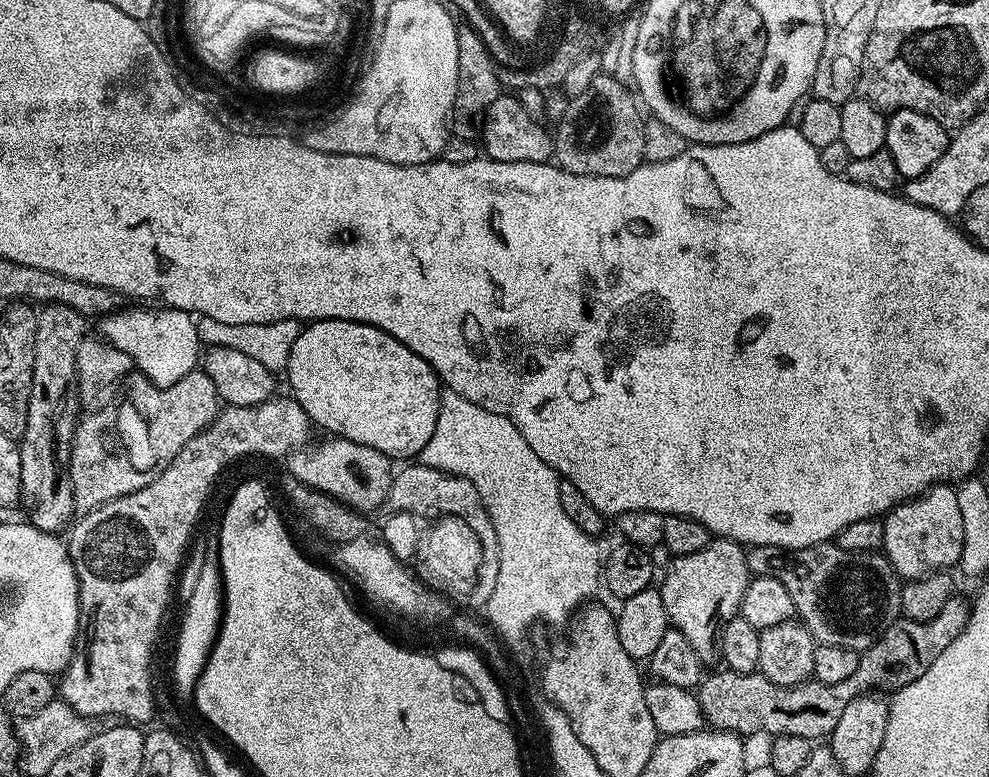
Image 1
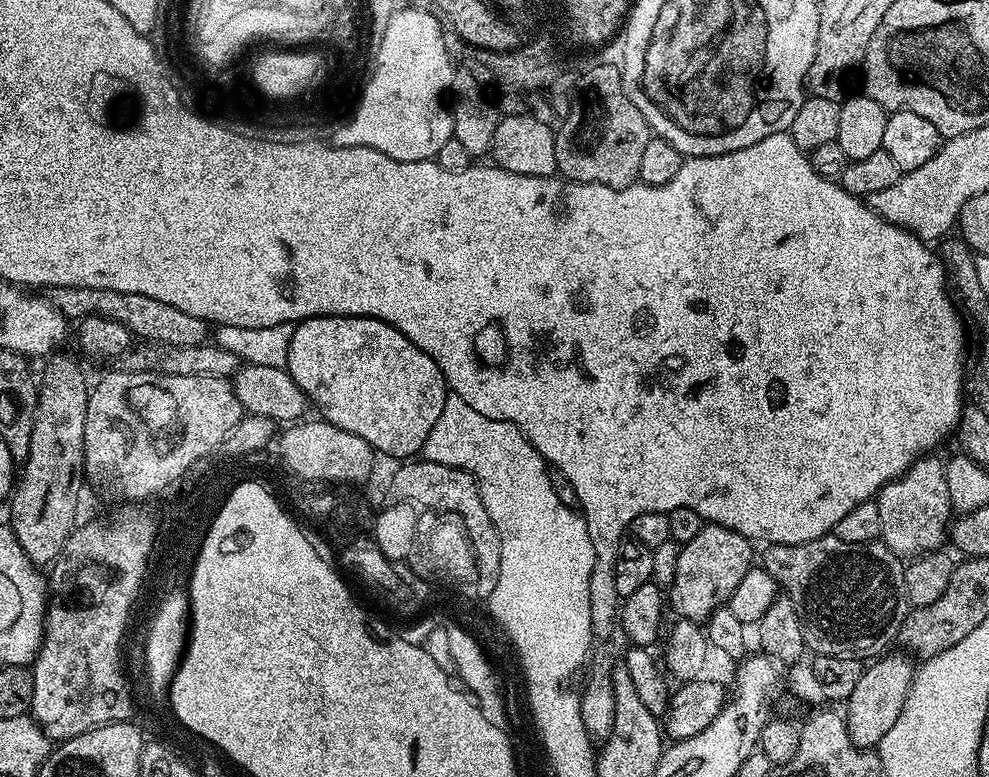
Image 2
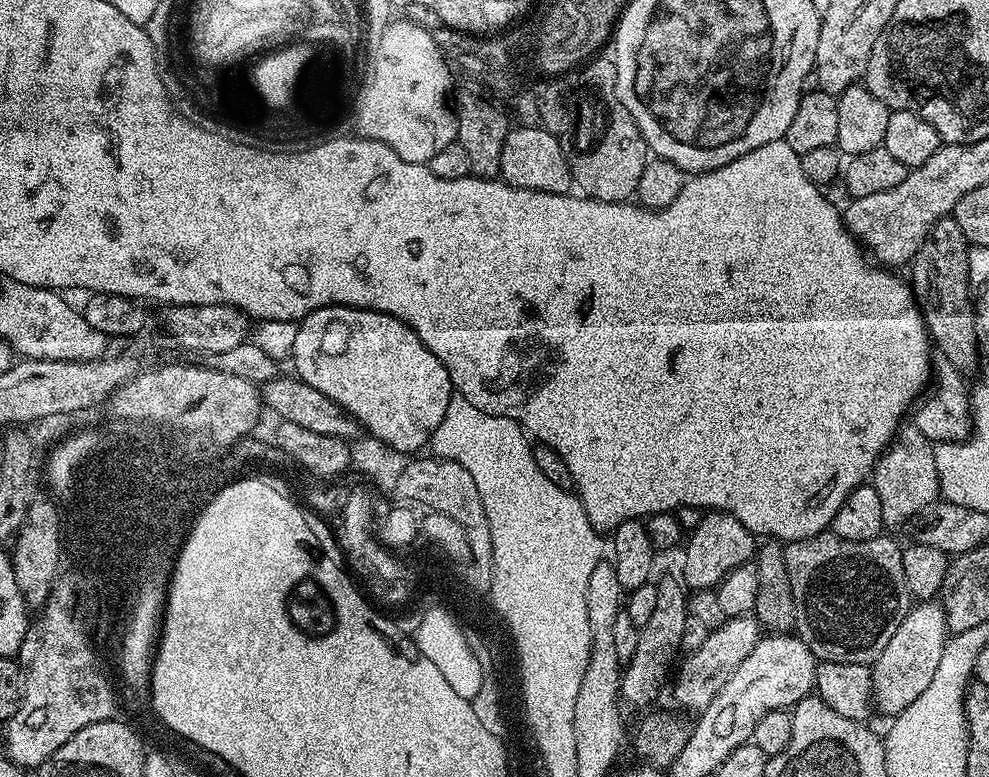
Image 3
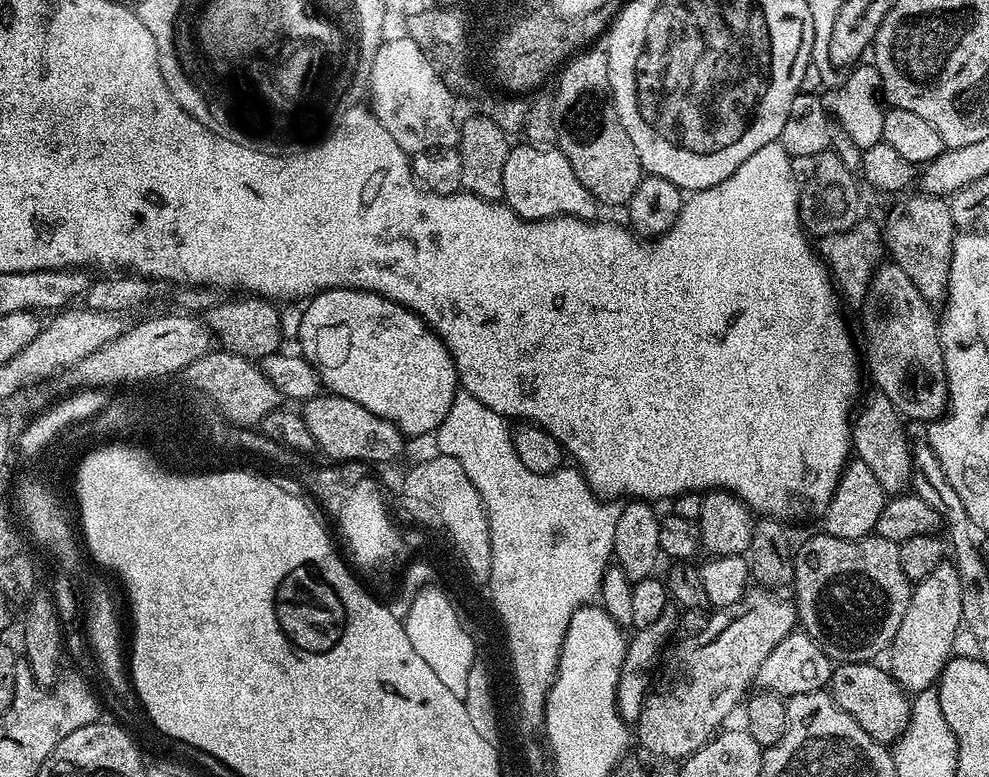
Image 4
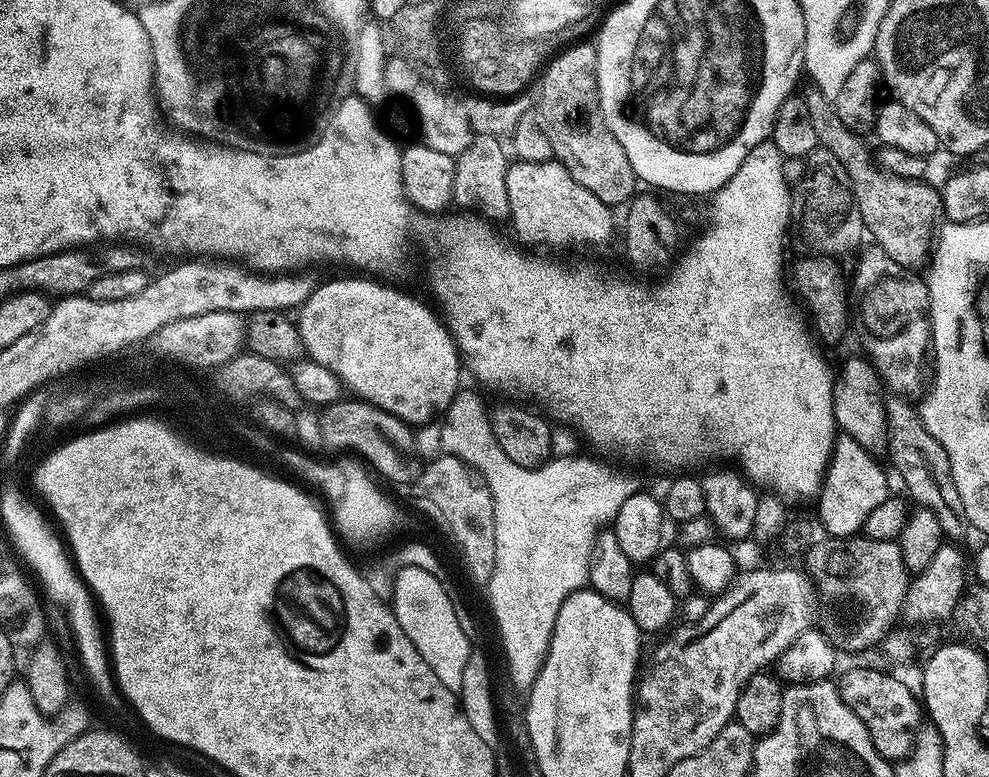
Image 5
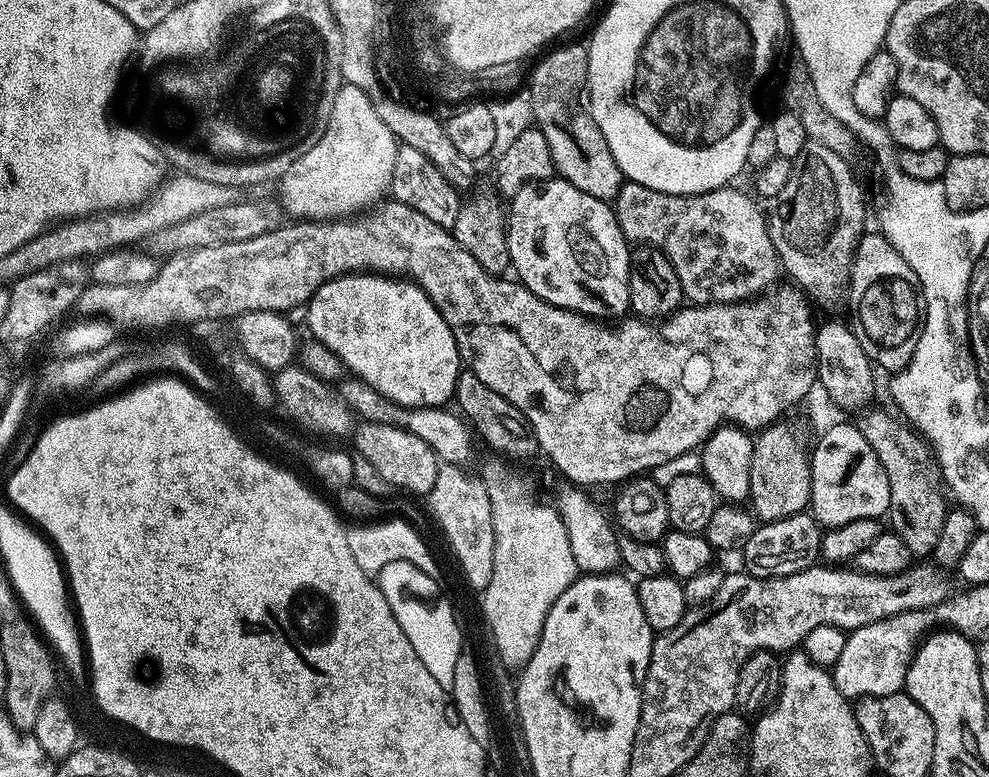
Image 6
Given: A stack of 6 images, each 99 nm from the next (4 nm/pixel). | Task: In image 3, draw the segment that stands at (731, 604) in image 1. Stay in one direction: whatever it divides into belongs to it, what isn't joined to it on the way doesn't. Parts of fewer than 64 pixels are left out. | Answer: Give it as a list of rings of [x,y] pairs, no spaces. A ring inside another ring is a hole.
[[[709,511],[702,518],[702,522],[698,522],[698,526],[691,529],[683,552],[683,583],[692,590],[712,590],[735,568],[749,563],[757,555],[758,540],[750,530],[746,530],[746,526],[742,526],[742,522],[738,522],[738,518],[734,518],[728,512]]]

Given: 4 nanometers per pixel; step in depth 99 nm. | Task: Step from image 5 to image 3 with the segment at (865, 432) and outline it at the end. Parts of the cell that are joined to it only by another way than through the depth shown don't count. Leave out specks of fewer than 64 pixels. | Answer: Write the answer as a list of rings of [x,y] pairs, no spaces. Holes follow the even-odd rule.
[[[908,422],[901,427],[887,452],[876,461],[872,469],[870,483],[878,490],[878,499],[882,501],[882,518],[885,529],[900,528],[904,523],[916,520],[921,513],[935,504],[940,496],[938,470],[934,466],[934,445]]]

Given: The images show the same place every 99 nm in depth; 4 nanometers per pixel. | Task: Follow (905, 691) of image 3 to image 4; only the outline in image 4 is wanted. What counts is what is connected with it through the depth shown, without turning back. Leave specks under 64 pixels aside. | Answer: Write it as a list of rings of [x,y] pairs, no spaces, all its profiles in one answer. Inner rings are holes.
[[[945,562],[934,566],[934,570],[926,574],[926,578],[915,581],[912,597],[902,618],[902,626],[898,626],[898,634],[892,640],[890,648],[890,675],[901,689],[909,693],[920,692],[939,681],[945,664],[953,655],[952,648],[958,628],[960,626],[961,629],[962,626],[966,603],[965,597],[962,598],[962,580],[962,574],[955,565]]]

